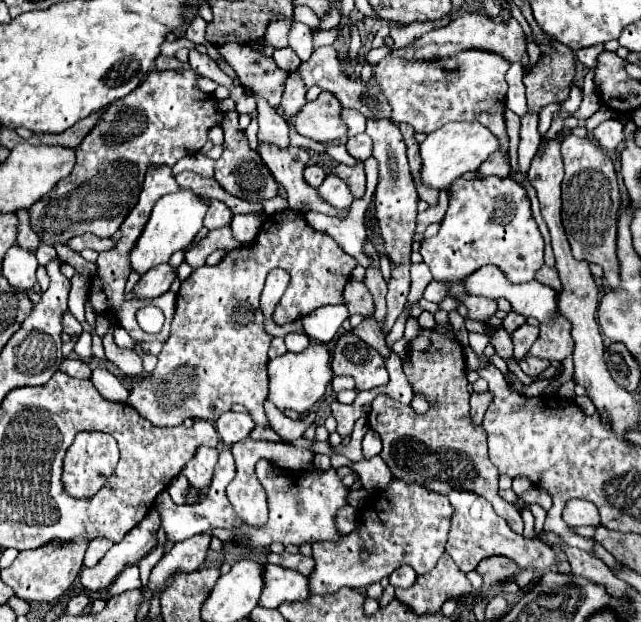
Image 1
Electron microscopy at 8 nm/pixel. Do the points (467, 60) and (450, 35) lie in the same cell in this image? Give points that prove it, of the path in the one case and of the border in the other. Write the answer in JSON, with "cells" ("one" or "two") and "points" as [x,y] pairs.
{"cells":"two","points":[[401,58],[433,61],[434,59],[442,59],[442,57],[454,56],[456,53],[461,53],[465,50],[482,50],[498,54],[511,63]]}

